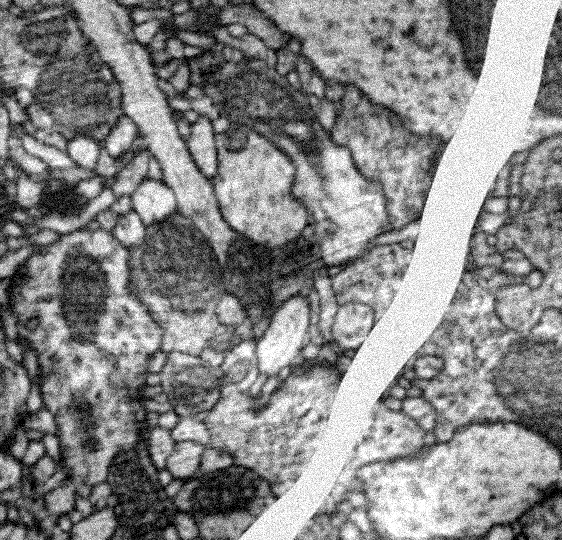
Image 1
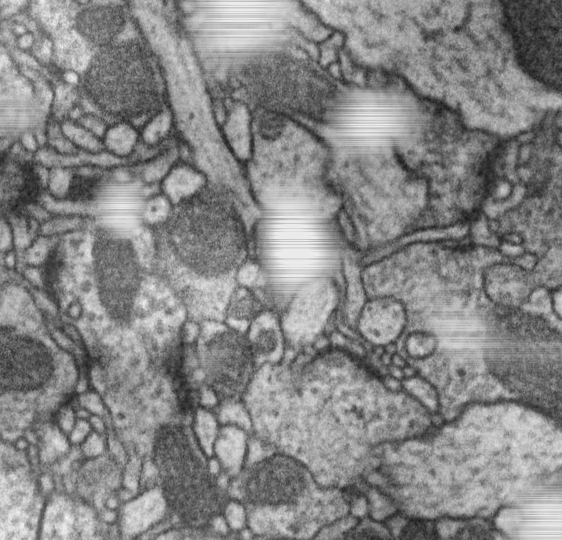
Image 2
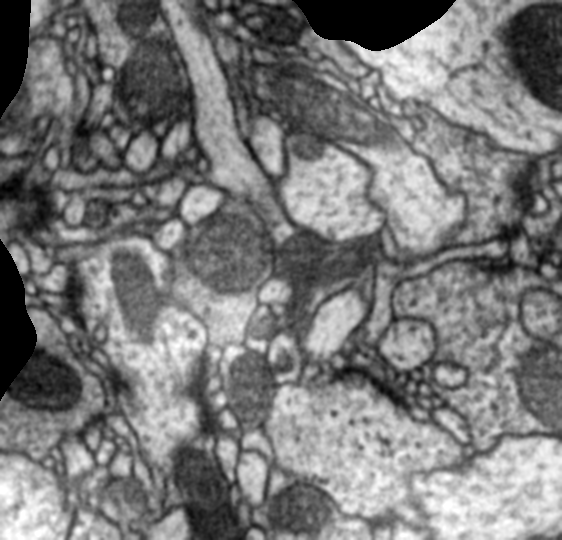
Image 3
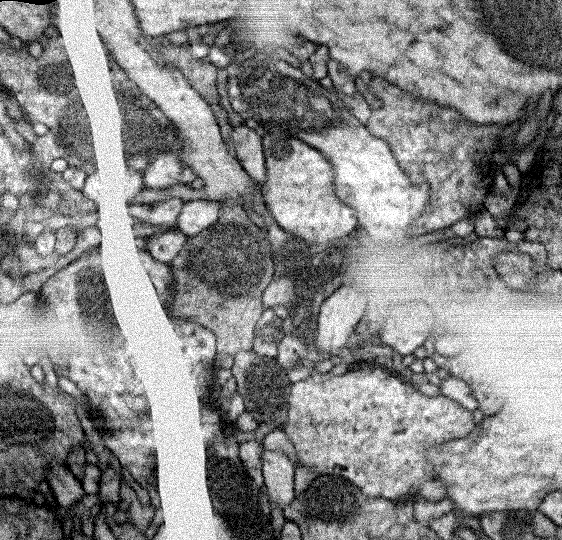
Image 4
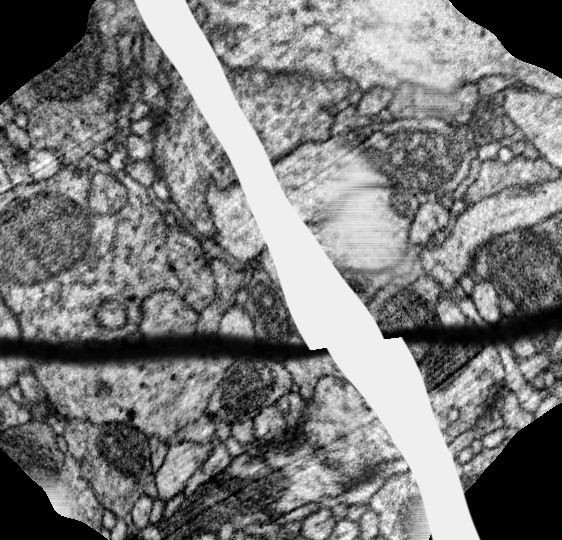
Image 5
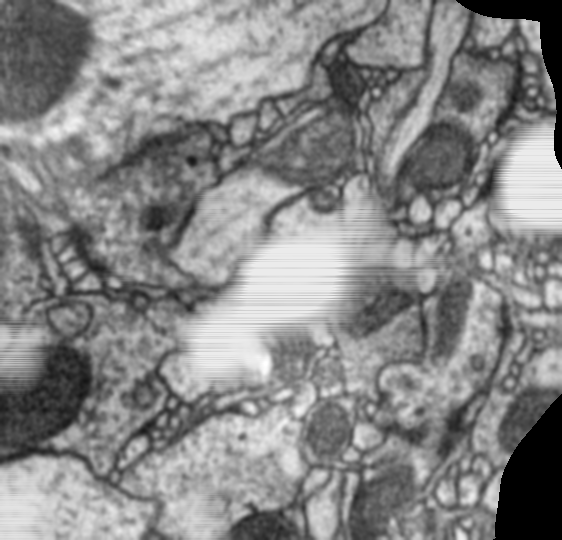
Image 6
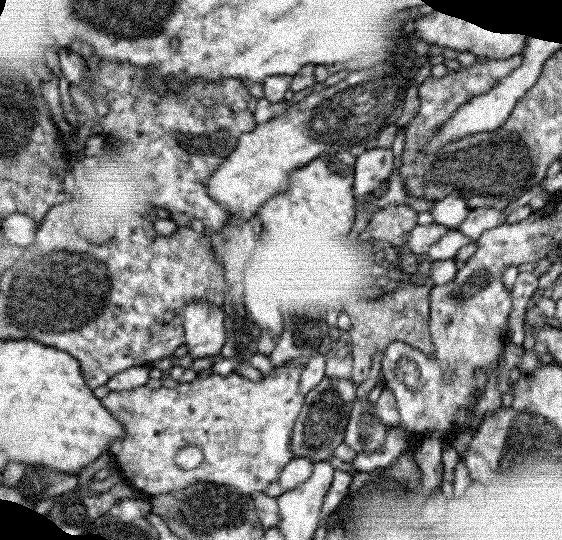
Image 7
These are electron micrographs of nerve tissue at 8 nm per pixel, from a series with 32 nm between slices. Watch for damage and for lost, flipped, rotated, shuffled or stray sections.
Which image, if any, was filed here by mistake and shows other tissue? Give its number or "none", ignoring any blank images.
none

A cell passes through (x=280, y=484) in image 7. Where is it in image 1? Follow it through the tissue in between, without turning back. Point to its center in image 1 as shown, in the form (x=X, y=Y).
(x=187, y=429)

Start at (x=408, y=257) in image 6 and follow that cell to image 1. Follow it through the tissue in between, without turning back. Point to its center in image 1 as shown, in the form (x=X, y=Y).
(x=152, y=201)

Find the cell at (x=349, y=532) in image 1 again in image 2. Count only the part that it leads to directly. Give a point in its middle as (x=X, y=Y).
(x=359, y=509)

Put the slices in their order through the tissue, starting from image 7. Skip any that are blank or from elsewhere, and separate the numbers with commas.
7, 6, 5, 4, 3, 2, 1

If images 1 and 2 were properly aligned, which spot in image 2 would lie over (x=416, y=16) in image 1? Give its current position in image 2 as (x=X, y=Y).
(x=470, y=10)

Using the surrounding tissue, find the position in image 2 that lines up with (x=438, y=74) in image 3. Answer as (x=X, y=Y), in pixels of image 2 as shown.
(x=412, y=37)

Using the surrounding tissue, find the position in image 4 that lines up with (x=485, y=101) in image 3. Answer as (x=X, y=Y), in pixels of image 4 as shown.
(x=453, y=66)

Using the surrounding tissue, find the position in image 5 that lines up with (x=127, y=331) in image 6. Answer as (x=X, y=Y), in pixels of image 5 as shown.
(x=143, y=243)

